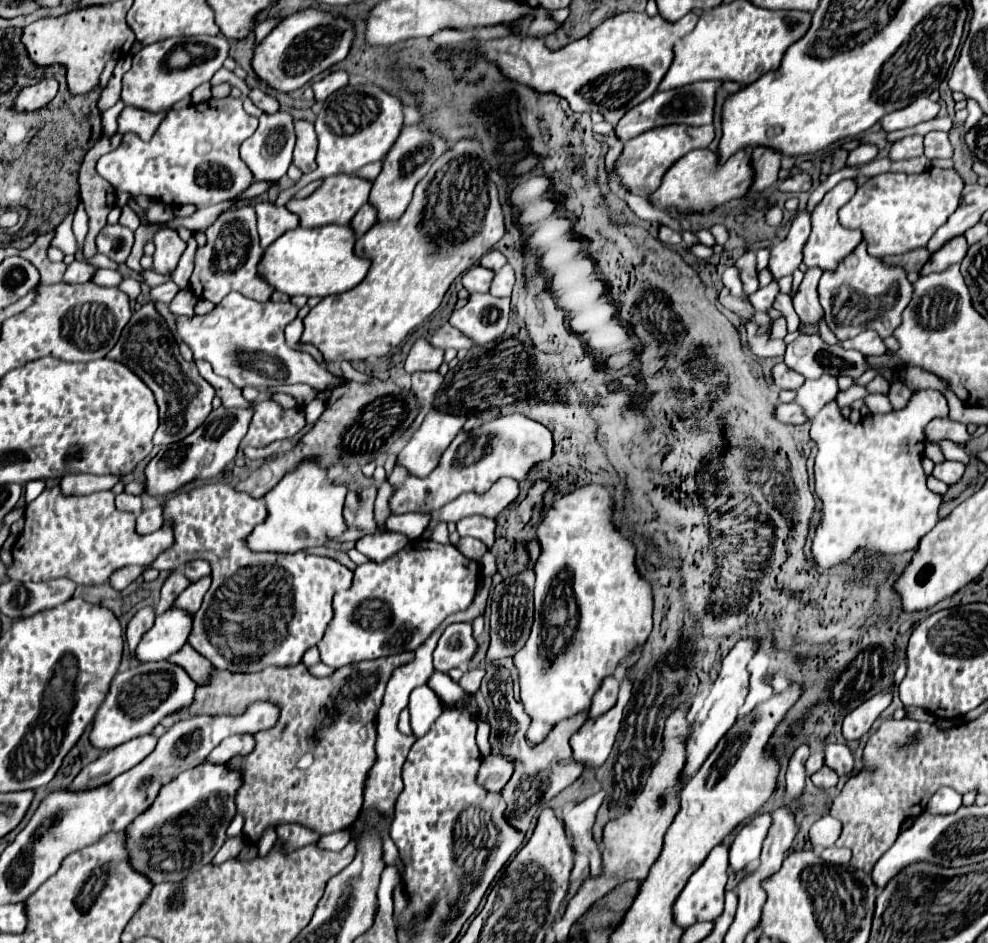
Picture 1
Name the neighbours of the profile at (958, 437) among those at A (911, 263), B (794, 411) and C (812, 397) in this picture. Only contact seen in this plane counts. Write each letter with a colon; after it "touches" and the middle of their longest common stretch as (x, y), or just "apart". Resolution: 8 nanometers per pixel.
A: apart
B: apart
C: apart

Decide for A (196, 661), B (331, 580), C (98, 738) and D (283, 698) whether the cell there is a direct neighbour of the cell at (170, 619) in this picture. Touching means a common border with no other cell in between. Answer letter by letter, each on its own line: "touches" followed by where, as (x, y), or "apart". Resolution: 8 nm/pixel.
A: touches (177, 650)
B: touches (191, 628)
C: touches (153, 661)
D: apart

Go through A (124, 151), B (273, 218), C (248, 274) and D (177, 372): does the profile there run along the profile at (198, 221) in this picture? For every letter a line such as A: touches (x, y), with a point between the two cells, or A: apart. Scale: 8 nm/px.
A: touches (216, 203)
B: apart
C: touches (217, 218)
D: apart

